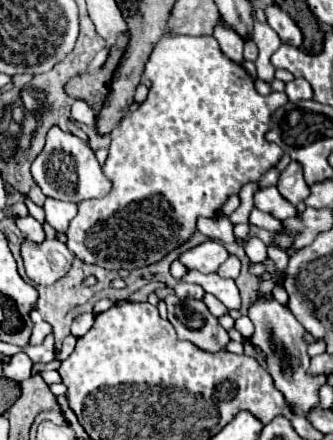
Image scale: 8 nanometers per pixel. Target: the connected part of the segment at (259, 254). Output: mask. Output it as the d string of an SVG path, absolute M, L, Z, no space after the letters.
M249 237L243 241L243 249L247 253L247 257L251 261L265 261L267 253L265 253L265 243L259 237Z

